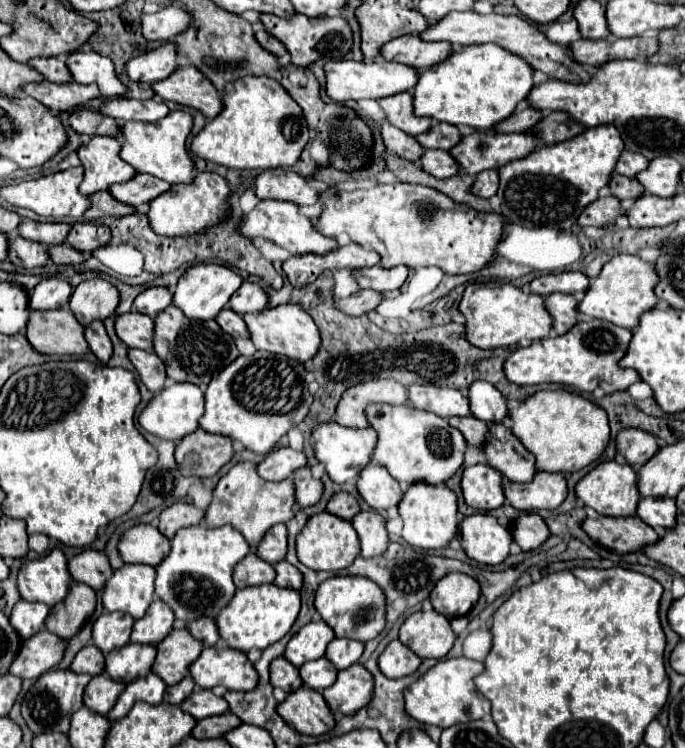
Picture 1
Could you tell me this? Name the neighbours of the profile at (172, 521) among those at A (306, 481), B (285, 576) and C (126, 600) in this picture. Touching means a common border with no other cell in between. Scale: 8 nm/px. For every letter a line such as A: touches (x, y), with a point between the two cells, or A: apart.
A: apart
B: apart
C: apart

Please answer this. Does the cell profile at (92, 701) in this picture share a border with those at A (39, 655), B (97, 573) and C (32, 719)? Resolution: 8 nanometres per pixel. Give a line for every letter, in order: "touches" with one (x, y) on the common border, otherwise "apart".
A: apart
B: apart
C: touches (83, 691)

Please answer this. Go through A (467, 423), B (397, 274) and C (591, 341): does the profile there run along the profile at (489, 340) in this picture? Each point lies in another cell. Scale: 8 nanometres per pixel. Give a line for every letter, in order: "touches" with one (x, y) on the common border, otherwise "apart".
A: apart
B: apart
C: touches (541, 339)

